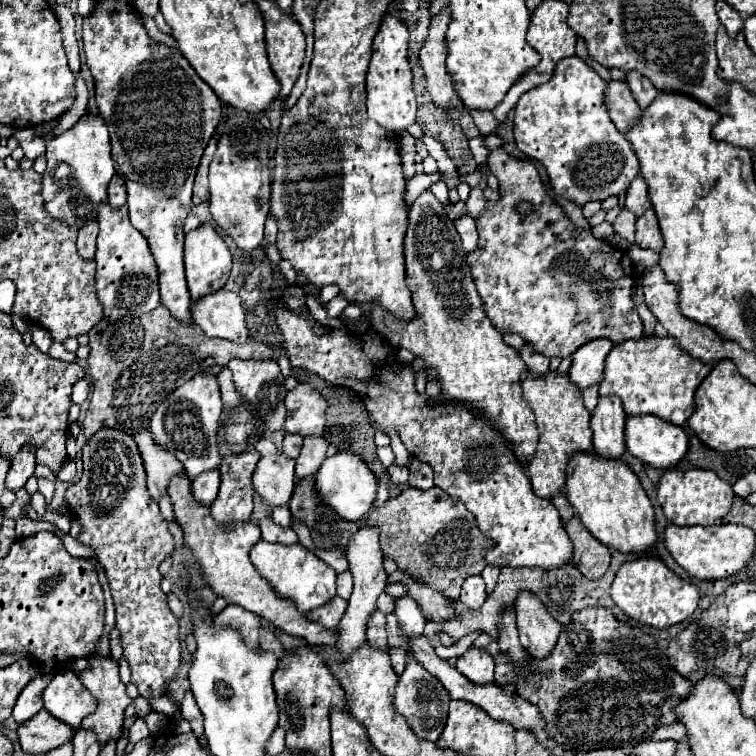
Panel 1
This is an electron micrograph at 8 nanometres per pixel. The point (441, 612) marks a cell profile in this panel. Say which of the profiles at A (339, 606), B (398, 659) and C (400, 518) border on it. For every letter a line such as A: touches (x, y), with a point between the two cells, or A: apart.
A: apart
B: apart
C: touches (427, 585)

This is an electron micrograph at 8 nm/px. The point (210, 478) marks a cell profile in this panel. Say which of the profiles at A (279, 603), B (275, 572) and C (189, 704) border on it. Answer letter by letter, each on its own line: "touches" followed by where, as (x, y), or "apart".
A: touches (195, 498)
B: apart
C: apart

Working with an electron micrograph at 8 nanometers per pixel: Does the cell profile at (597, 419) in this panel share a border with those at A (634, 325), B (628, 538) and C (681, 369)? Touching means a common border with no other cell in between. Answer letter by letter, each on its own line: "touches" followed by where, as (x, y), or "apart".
A: apart
B: touches (604, 457)
C: touches (620, 398)

